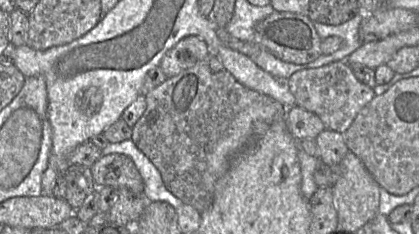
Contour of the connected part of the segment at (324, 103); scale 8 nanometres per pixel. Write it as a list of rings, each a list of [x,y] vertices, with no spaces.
[[[347,61],[298,71],[289,78],[289,87],[296,99],[296,106],[316,114],[325,129],[341,134],[349,128],[358,112],[376,96],[371,87],[356,78]]]

